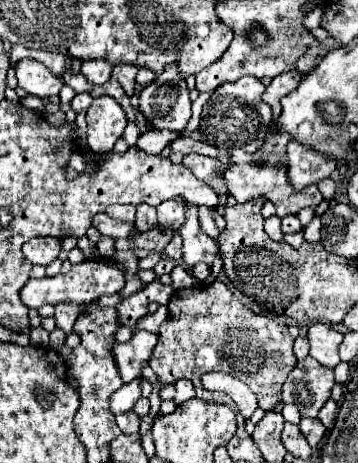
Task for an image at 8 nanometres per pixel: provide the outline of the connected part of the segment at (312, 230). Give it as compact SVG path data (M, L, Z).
M316 216L304 230L306 242L320 242L320 218Z

